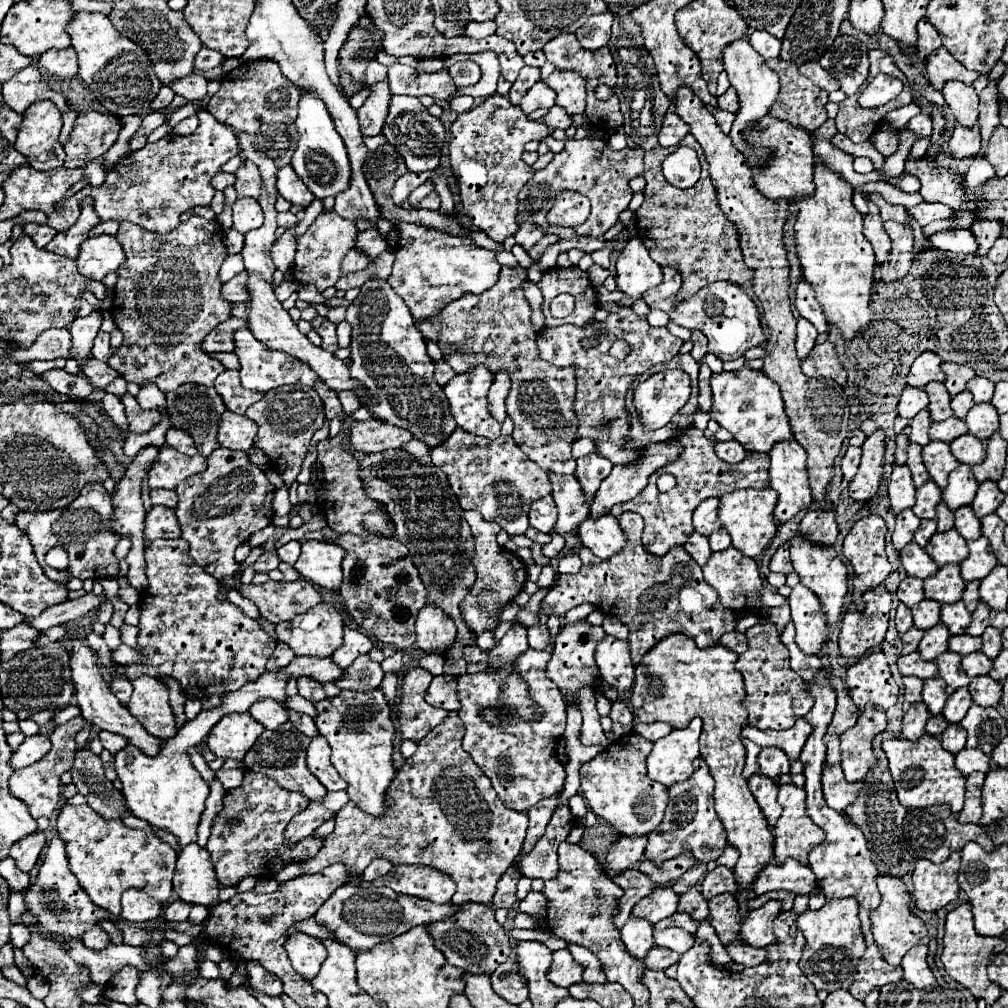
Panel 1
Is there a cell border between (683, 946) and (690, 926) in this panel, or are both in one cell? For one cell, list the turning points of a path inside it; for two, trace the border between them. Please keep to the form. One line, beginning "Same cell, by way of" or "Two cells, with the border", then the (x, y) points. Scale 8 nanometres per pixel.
Two cells, with the border (653, 930), (658, 930), (660, 932), (664, 929), (679, 927), (680, 929), (683, 929), (684, 931), (687, 931), (688, 933), (691, 933), (694, 936)

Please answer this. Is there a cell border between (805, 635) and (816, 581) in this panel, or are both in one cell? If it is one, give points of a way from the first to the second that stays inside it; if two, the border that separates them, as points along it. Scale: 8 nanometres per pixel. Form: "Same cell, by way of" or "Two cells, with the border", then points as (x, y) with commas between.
Two cells, with the border (800, 583), (810, 589), (810, 591), (813, 591), (814, 595), (818, 597), (827, 626), (832, 629)

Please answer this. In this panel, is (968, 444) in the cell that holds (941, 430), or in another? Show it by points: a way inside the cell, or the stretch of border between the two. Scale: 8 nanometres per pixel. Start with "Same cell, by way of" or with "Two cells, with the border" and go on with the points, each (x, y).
Two cells, with the border (950, 444), (952, 441), (954, 441), (954, 439), (957, 439), (958, 437), (961, 437), (962, 435), (965, 435), (969, 432)

